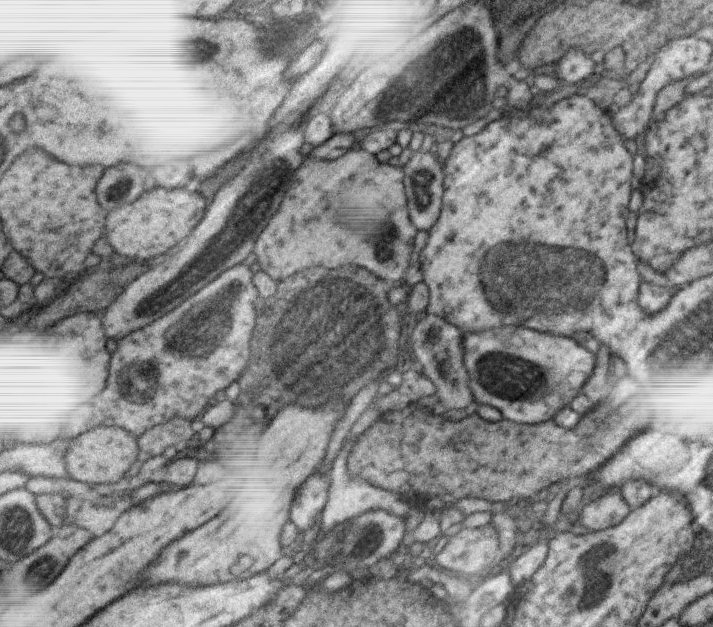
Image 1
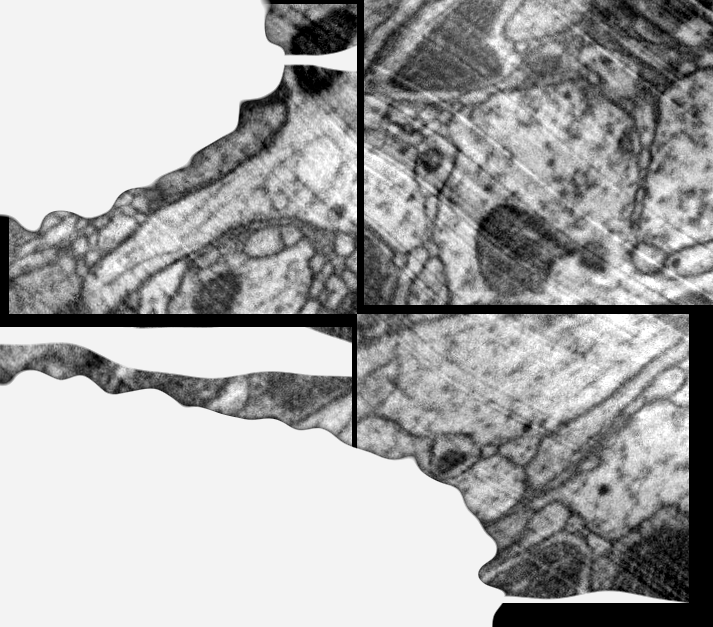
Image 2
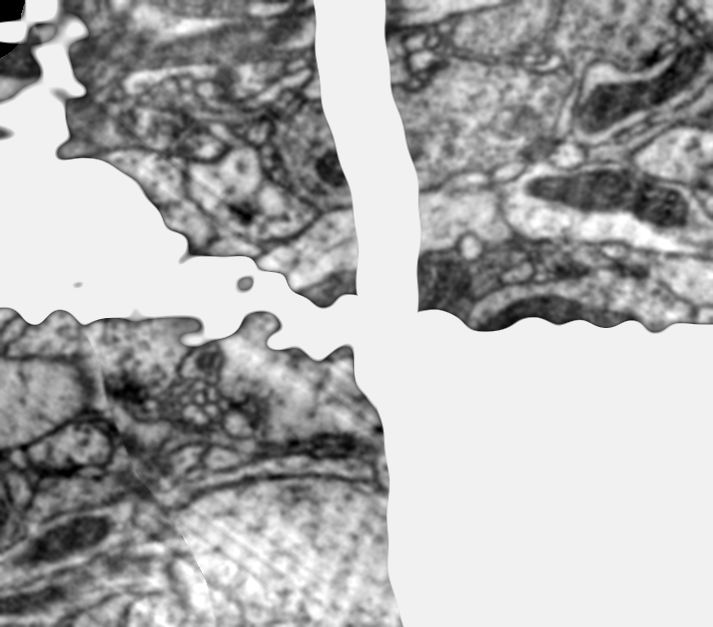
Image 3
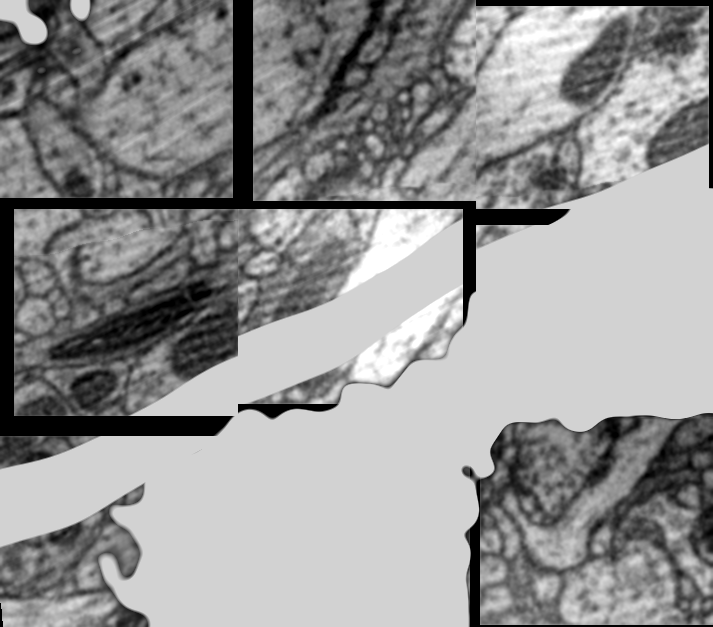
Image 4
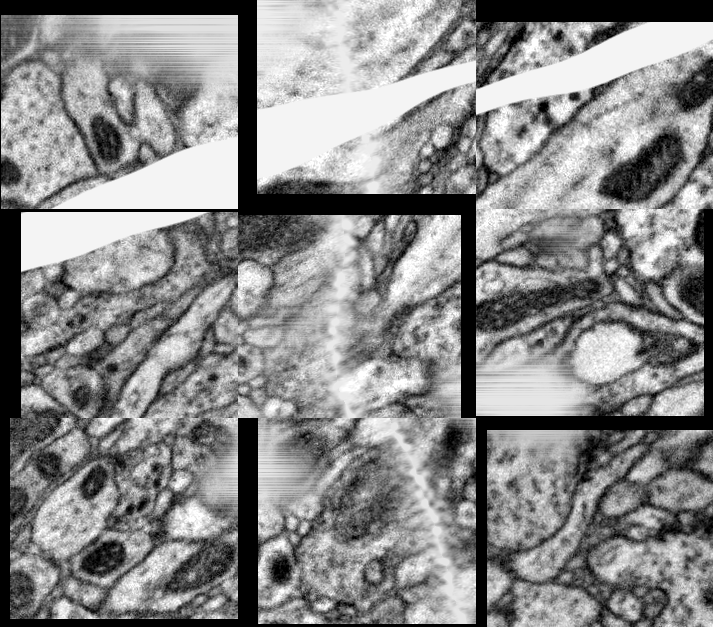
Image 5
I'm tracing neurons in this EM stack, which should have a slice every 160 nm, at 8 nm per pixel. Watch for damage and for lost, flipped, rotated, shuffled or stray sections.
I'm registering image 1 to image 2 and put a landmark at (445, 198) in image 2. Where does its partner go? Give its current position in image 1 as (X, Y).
(436, 232)

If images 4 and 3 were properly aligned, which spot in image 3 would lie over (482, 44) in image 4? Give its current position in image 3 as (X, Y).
(54, 445)

